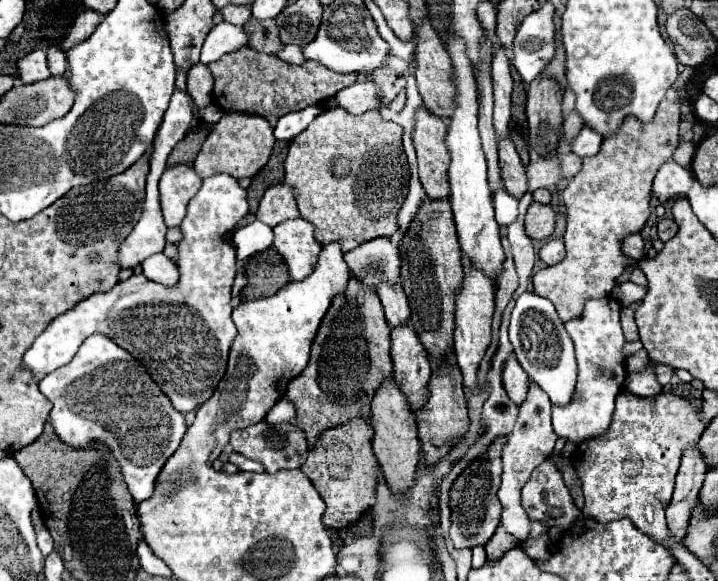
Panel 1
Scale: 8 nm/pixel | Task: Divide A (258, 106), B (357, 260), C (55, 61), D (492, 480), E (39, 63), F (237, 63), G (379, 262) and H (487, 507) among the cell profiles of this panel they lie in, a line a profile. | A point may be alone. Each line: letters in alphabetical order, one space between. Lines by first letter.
A F
B G
C
D H
E

